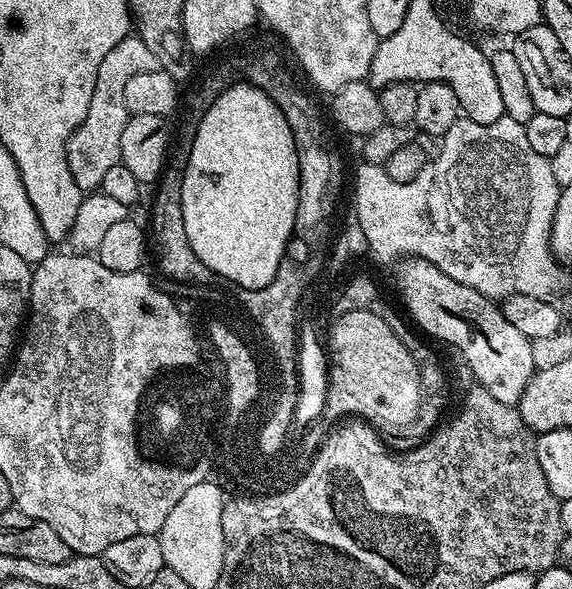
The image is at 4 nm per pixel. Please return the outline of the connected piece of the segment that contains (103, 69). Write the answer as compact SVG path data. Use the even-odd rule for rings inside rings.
M136 35L120 39L108 55L100 62L100 71L96 71L96 87L92 91L92 103L88 103L88 115L84 115L84 123L76 127L74 134L66 144L68 167L72 171L72 179L76 179L76 187L83 191L94 191L104 183L104 174L121 162L120 135L124 135L124 127L131 117L124 107L124 86L135 75L143 71L159 69L156 55Z

